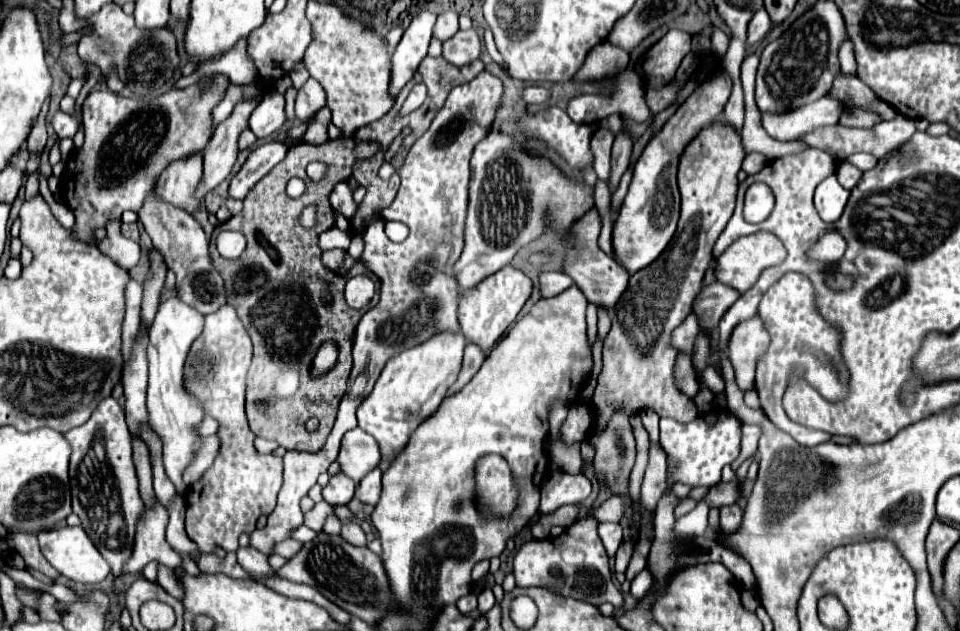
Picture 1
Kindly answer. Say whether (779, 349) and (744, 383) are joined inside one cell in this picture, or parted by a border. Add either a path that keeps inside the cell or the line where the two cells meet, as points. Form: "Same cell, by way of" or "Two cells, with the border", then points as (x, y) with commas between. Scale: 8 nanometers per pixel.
Two cells, with the border (754, 388), (757, 365), (763, 358), (763, 355), (766, 355), (770, 345), (770, 335), (765, 329), (762, 319), (758, 318), (758, 316)

